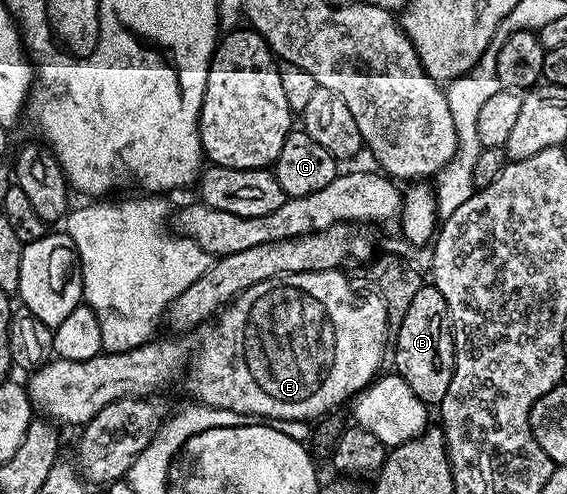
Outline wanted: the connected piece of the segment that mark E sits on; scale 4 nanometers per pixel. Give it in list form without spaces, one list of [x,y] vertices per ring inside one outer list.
[[[340,270],[330,272],[288,272],[285,276],[266,278],[262,282],[258,282],[246,289],[241,296],[237,296],[231,304],[227,305],[215,319],[211,322],[205,322],[195,329],[194,334],[180,334],[172,338],[176,340],[164,340],[161,344],[149,342],[137,348],[132,348],[128,352],[104,352],[101,355],[91,356],[85,360],[53,358],[47,364],[35,369],[29,375],[32,377],[26,380],[30,402],[33,409],[41,417],[47,418],[57,425],[76,424],[75,426],[83,426],[90,423],[94,418],[94,414],[98,414],[98,410],[110,406],[110,402],[125,400],[128,396],[147,397],[149,394],[152,394],[155,388],[160,388],[163,384],[168,384],[171,380],[178,379],[188,368],[188,388],[196,395],[193,397],[199,403],[209,404],[212,408],[234,410],[253,418],[267,418],[272,422],[283,422],[286,420],[307,420],[312,422],[317,418],[327,417],[331,413],[328,412],[331,408],[338,407],[343,400],[345,402],[351,401],[357,392],[363,392],[373,380],[377,379],[380,372],[380,359],[382,358],[384,343],[389,339],[387,308],[384,305],[383,298],[379,294],[355,296],[352,293],[351,282],[342,273],[343,271]]]

